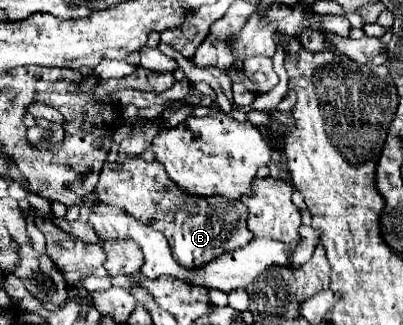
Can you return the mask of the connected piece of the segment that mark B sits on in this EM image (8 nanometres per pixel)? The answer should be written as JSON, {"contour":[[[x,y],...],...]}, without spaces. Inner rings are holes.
{"contour":[[[137,157],[125,161],[121,167],[105,163],[99,175],[99,201],[113,203],[141,223],[161,231],[169,241],[175,261],[183,267],[201,267],[253,239],[253,233],[247,229],[247,207],[241,201],[227,197],[187,197],[187,193],[175,197],[177,191],[159,161],[149,163]]]}

